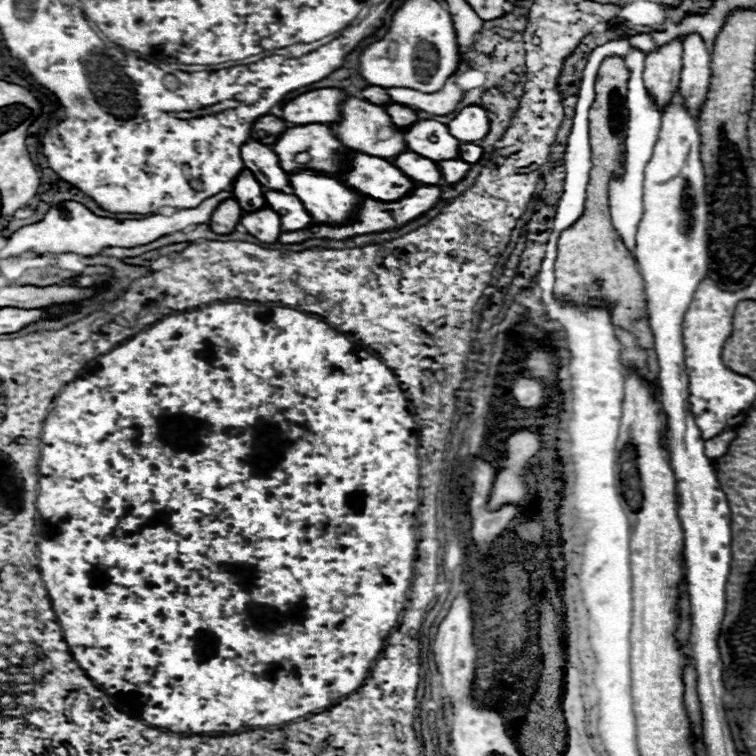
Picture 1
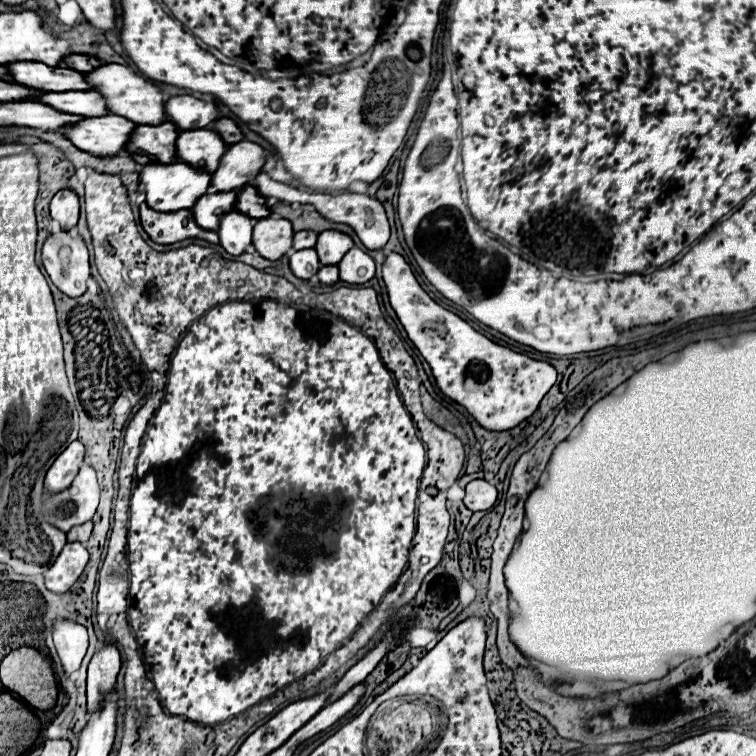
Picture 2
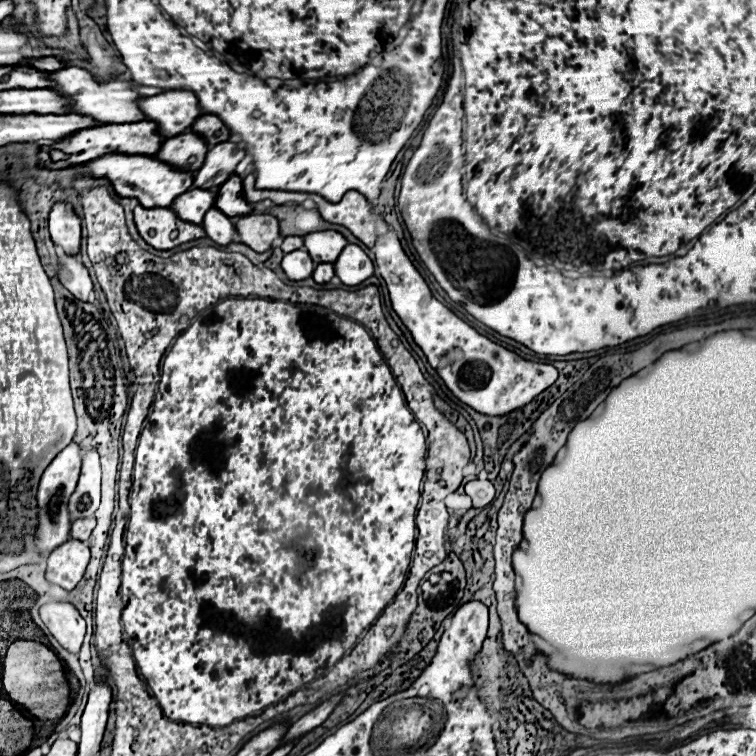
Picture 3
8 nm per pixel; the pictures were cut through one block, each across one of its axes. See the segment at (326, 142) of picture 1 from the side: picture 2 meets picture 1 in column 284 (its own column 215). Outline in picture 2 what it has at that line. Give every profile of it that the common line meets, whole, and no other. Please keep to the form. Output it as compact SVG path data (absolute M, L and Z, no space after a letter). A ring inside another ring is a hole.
M198 128L192 132L180 132L176 140L178 148L178 158L194 168L202 168L206 172L216 172L220 166L222 156L226 154L228 146L220 136L216 136L214 130L210 128ZM204 162L204 164L200 164Z

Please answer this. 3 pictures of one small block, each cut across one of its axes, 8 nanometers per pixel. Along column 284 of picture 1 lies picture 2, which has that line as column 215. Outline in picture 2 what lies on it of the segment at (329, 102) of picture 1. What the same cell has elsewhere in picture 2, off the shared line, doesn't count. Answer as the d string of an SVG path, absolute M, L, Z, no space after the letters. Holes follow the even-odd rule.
M172 96L166 102L166 116L170 116L180 130L194 130L216 122L220 110L214 102L204 102L194 96Z

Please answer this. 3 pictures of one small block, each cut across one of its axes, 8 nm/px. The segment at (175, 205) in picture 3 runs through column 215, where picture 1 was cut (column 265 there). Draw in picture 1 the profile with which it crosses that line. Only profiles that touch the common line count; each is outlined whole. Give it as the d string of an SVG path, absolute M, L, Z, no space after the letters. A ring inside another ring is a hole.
M276 190L264 192L268 208L272 208L280 216L282 230L292 230L292 228L304 228L312 222L308 212L304 210L302 202L294 194L282 194Z

